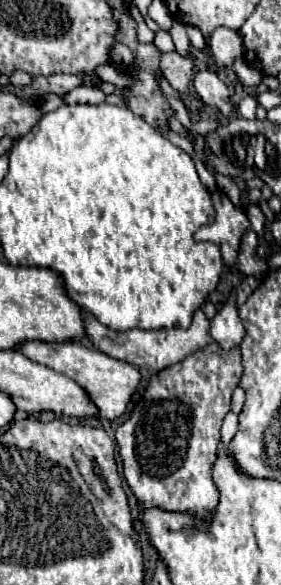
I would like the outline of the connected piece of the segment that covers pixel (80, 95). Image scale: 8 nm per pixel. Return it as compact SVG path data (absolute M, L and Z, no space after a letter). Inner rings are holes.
M76 86L74 90L66 92L62 96L62 100L66 104L102 104L106 98L106 94L98 88L90 88L90 86Z

